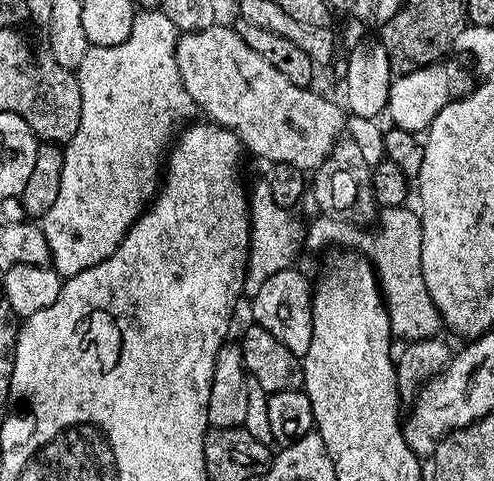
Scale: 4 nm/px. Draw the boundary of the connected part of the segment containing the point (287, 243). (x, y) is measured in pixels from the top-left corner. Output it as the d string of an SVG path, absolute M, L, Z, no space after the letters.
M261 182L251 188L251 195L248 197L249 211L251 213L251 231L249 233L249 267L243 285L243 292L246 297L252 298L271 278L271 274L279 274L279 270L287 270L294 267L298 262L297 255L307 244L307 232L299 221L293 217L294 213L287 208L281 208L275 198L271 198L271 190L268 183Z

